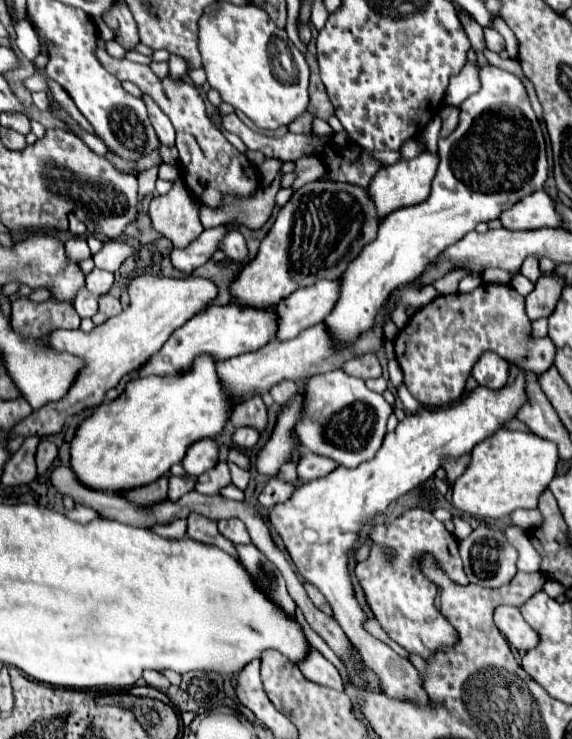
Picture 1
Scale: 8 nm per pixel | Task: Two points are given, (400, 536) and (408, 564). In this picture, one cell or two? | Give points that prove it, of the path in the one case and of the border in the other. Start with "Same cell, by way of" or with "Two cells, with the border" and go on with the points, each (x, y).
Same cell, by way of (409, 551)

